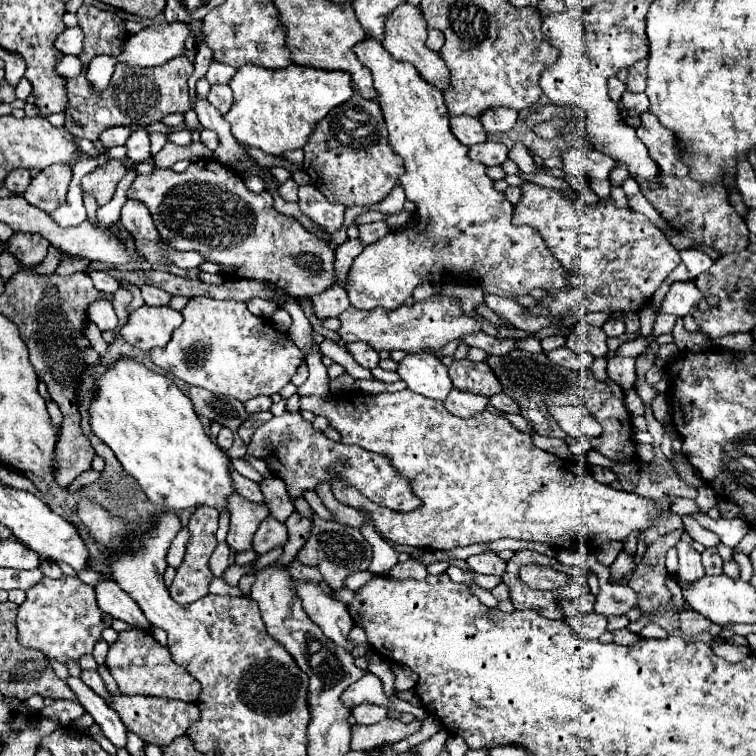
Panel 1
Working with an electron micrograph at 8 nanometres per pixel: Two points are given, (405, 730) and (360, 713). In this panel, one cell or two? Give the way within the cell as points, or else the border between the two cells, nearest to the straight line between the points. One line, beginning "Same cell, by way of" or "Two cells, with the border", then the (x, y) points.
Two cells, with the border (357, 723), (364, 723), (367, 725), (375, 724), (381, 722), (382, 720), (384, 720), (384, 718), (387, 717)

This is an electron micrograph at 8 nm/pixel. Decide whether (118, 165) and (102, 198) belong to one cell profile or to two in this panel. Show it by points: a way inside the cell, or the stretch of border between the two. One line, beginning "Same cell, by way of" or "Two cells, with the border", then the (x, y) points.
Same cell, by way of (105, 180)

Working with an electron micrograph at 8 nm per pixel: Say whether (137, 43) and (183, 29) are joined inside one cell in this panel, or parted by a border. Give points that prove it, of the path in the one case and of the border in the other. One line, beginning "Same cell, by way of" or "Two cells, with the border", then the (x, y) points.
Same cell, by way of (162, 52)

